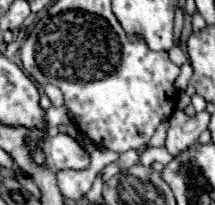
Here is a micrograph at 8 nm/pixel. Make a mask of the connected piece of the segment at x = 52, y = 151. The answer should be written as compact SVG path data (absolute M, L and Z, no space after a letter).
M56 134L46 144L46 162L54 170L82 170L88 168L90 156L68 134Z

